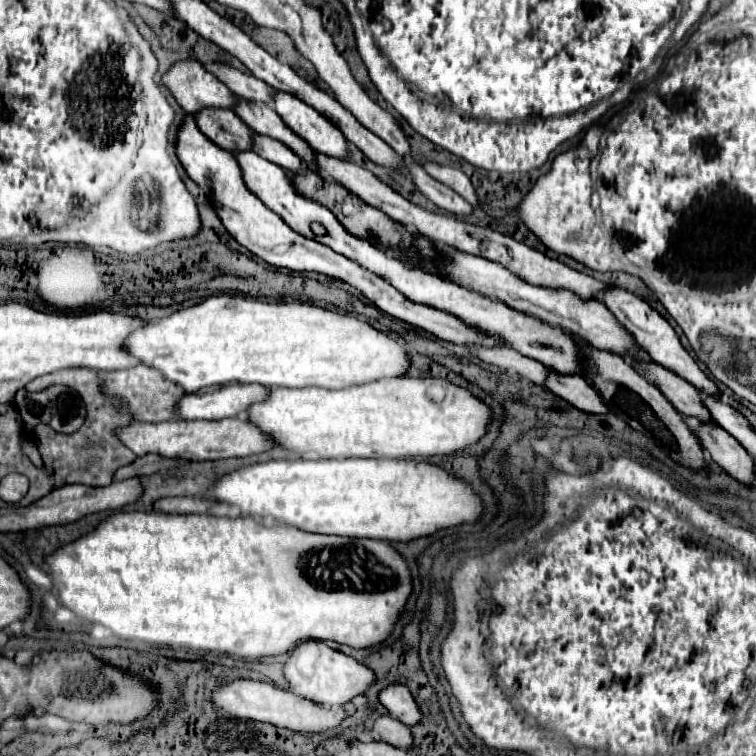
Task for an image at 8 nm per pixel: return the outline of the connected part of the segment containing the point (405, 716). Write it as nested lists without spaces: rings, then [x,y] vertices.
[[[399,683],[387,685],[385,689],[379,691],[377,697],[379,697],[379,703],[389,711],[389,715],[399,719],[401,723],[415,725],[421,719],[421,711],[405,685],[399,685]]]

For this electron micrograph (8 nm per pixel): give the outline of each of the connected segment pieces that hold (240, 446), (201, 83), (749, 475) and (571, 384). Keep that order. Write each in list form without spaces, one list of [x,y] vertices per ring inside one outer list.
[[[221,419],[221,421],[163,421],[163,423],[129,423],[115,429],[115,437],[131,449],[137,457],[147,453],[157,453],[169,459],[187,459],[187,461],[209,461],[209,459],[227,459],[227,457],[247,457],[271,449],[269,441],[241,419]]]
[[[197,61],[175,63],[163,77],[163,85],[189,115],[201,109],[233,109],[237,105],[229,87]]]
[[[691,421],[691,427],[701,441],[701,447],[721,469],[745,485],[753,483],[753,457],[741,443],[735,441],[733,435],[729,435],[715,421]]]
[[[547,369],[545,387],[581,411],[587,411],[587,413],[607,411],[597,391],[581,375],[561,375],[553,369]]]

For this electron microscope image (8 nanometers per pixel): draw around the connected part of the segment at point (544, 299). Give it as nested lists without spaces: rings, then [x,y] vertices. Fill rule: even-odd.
[[[435,243],[435,245],[441,249],[441,253],[445,253],[449,257],[447,263],[439,263],[441,275],[449,273],[449,281],[465,285],[467,289],[477,291],[489,299],[497,299],[497,301],[513,307],[515,311],[531,313],[533,317],[537,317],[549,325],[561,327],[561,329],[589,341],[591,345],[595,345],[599,349],[619,353],[627,361],[629,361],[627,353],[637,349],[633,337],[629,337],[629,333],[625,333],[625,329],[621,329],[621,325],[617,325],[617,321],[613,321],[613,315],[603,305],[599,305],[599,301],[583,299],[569,289],[553,289],[553,287],[533,285],[533,283],[525,281],[523,277],[519,277],[517,273],[513,273],[511,269],[507,269],[505,265],[497,265],[495,261],[461,253],[461,251],[457,251],[449,245],[443,245],[443,243]]]

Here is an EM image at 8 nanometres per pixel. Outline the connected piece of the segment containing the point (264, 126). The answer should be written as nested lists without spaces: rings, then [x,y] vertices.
[[[239,101],[239,105],[235,107],[235,113],[245,121],[245,125],[249,125],[255,133],[259,135],[267,135],[273,137],[277,141],[281,141],[283,145],[287,145],[293,153],[297,153],[301,157],[301,161],[315,173],[319,173],[319,165],[315,159],[315,151],[307,145],[307,141],[303,141],[295,131],[291,131],[283,119],[277,115],[277,111],[271,105],[249,105],[249,101]]]

